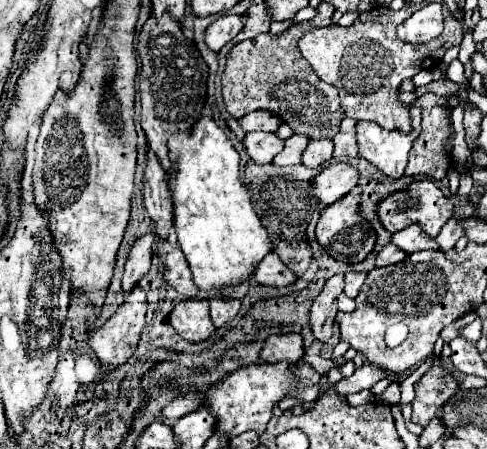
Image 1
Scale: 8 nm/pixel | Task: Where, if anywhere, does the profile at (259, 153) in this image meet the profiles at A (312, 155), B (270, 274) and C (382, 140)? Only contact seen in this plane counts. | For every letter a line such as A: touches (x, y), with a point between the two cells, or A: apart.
A: apart
B: apart
C: apart

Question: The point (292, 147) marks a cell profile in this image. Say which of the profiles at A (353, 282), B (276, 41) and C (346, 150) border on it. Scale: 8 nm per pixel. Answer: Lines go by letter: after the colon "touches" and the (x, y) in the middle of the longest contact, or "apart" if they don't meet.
A: apart
B: touches (303, 134)
C: apart

